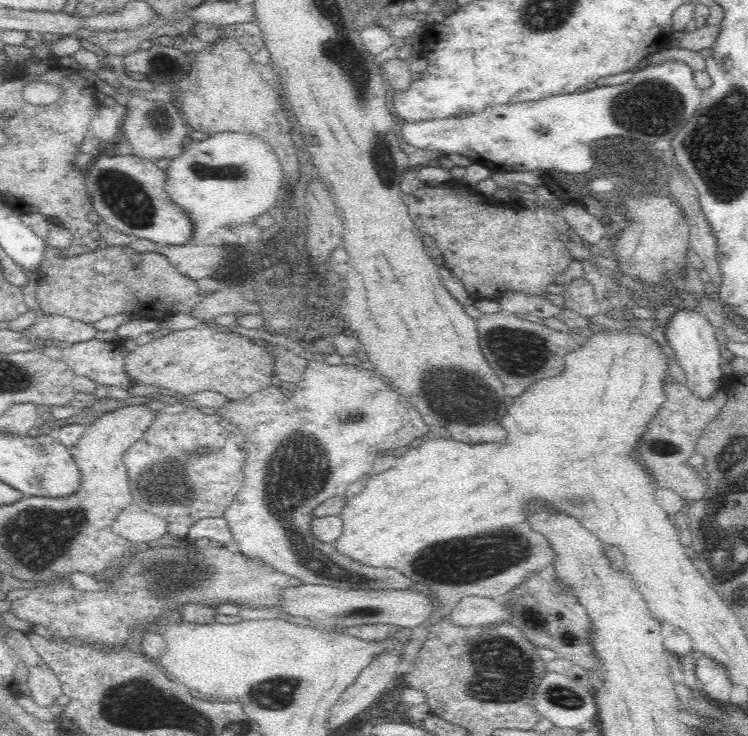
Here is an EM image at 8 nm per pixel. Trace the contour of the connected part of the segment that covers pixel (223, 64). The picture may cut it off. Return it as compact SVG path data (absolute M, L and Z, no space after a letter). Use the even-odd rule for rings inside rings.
M222 36L210 44L210 50L198 53L192 65L192 72L179 88L183 98L179 106L179 113L185 122L206 134L222 132L228 128L238 128L238 132L260 136L270 142L279 162L281 163L284 180L290 180L290 188L300 175L300 165L304 158L292 152L294 146L290 142L290 126L288 118L278 102L278 94L260 78L258 65L242 47L234 36ZM228 92L242 92L242 94L228 94Z

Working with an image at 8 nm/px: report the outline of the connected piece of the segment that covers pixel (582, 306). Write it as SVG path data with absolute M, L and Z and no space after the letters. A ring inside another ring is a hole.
M584 277L573 279L566 287L564 308L571 308L585 318L602 314L604 307L596 301L592 285Z

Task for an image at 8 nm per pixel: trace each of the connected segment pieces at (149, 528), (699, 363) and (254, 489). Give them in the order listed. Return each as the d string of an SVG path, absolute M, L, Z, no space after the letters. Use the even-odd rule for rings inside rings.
M136 504L126 508L116 518L116 522L111 525L116 534L128 538L135 545L142 542L152 542L152 540L167 536L169 528L169 523L166 520L162 520L150 512L144 512Z
M691 307L678 308L668 319L664 329L665 339L675 354L675 364L680 366L687 375L684 384L692 390L692 393L704 399L712 396L722 384L720 364L723 360L717 333L716 328L705 315L697 308Z
M310 361L303 372L300 382L297 384L296 390L292 393L291 398L285 398L280 392L278 387L266 388L266 390L260 390L254 394L250 394L250 398L246 400L240 400L240 402L228 402L226 406L222 406L220 410L220 416L230 420L236 428L242 430L242 434L246 436L246 450L248 450L248 462L246 466L242 468L244 474L246 474L246 482L244 482L244 488L238 492L238 496L234 498L230 507L224 512L223 518L226 520L228 527L233 538L233 542L238 544L238 553L250 559L252 561L259 561L266 566L287 574L290 578L298 578L299 582L310 582L310 584L328 584L328 586L334 586L341 588L342 590L412 590L412 580L406 578L400 571L392 570L392 568L372 568L366 566L360 562L354 561L350 558L345 558L340 555L331 544L325 544L320 542L317 538L312 536L310 530L310 524L314 517L312 517L312 508L318 506L320 502L332 498L332 496L340 496L346 492L346 488L358 480L364 478L364 474L372 472L374 468L374 460L376 460L376 452L378 450L394 450L394 448L400 448L400 446L406 446L410 444L414 438L422 436L428 432L428 426L424 424L420 411L412 406L412 403L408 398L396 394L390 386L386 386L386 380L381 378L374 372L368 372L368 370L362 370L362 367L356 365L350 365L343 363L342 365L328 365L324 361Z

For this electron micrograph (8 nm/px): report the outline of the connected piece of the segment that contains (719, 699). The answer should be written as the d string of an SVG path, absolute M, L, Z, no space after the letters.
M700 658L696 666L696 678L703 694L719 706L730 704L732 686L730 686L725 668L710 658Z

